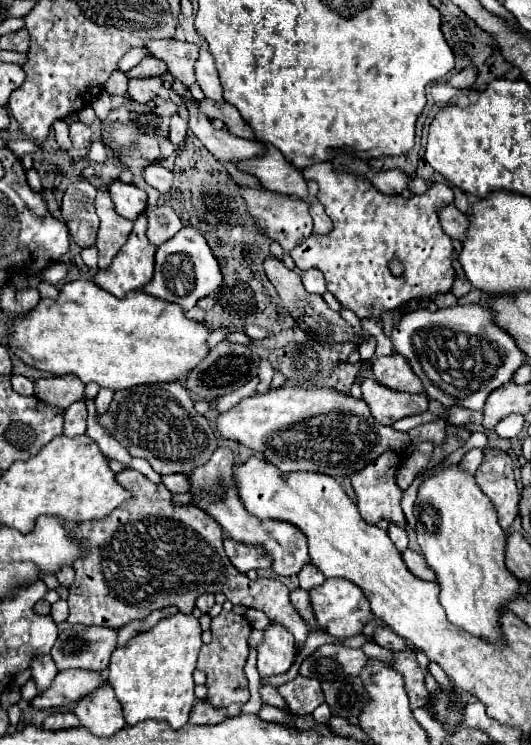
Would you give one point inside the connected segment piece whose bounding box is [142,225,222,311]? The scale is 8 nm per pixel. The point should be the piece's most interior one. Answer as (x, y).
(173, 273)

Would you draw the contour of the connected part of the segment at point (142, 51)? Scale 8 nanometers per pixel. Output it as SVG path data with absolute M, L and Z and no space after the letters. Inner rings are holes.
M144 47L133 48L120 59L118 69L127 72L148 55L148 50Z

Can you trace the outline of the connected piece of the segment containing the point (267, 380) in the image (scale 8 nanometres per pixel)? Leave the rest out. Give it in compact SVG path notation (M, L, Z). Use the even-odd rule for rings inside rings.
M262 359L260 361L260 367L258 367L258 393L266 393L270 389L270 383L272 383L272 377L274 377L274 367L270 365L270 361Z

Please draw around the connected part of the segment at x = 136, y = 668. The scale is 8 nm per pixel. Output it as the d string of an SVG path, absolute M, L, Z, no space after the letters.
M176 613L160 619L154 629L132 637L124 647L114 649L108 665L108 681L116 691L128 725L158 719L168 721L172 729L180 729L188 723L190 709L196 703L192 671L202 647L200 633L198 619Z

